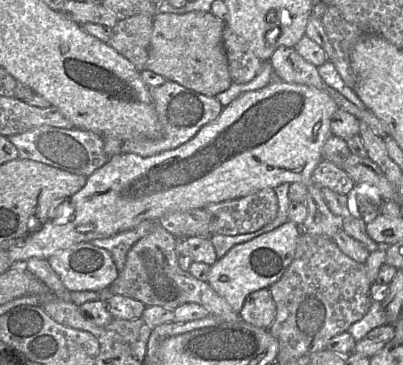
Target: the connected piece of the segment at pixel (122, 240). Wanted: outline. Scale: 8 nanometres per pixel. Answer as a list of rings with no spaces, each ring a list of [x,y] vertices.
[[[144,220],[136,227],[117,233],[111,237],[94,239],[90,241],[93,245],[104,248],[112,254],[119,272],[125,266],[127,253],[130,248],[141,238],[145,237],[158,221]]]

